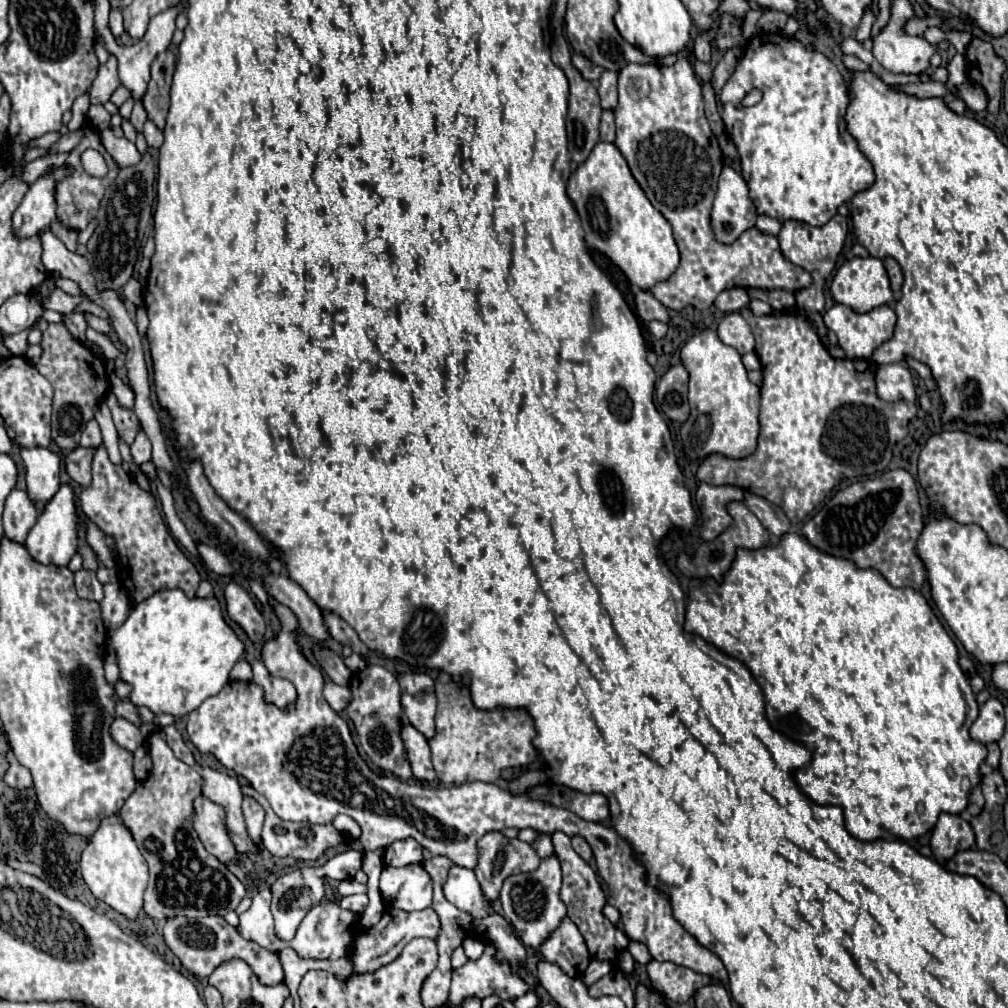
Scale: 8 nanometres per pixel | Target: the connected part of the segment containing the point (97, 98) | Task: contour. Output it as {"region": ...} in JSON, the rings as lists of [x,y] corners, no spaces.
{"region":[[[110,54],[108,62],[100,66],[96,80],[92,82],[88,96],[90,96],[90,104],[106,104],[110,100],[110,96],[114,94],[114,90],[120,86],[118,80],[118,60],[114,54]]]}

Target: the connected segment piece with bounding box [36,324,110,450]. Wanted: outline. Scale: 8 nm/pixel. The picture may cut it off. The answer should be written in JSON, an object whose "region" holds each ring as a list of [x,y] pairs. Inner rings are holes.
{"region":[[[50,324],[48,330],[42,334],[40,348],[42,348],[42,356],[36,368],[54,388],[52,440],[60,450],[74,450],[78,448],[84,426],[94,418],[94,408],[108,394],[110,384],[108,384],[106,364],[84,342],[74,338],[64,324]]]}

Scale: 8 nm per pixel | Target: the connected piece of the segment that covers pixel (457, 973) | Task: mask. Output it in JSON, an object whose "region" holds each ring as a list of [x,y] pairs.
{"region":[[[486,944],[484,954],[478,960],[468,960],[462,968],[454,970],[452,976],[452,988],[450,988],[450,1000],[448,1006],[458,1006],[464,998],[468,996],[478,996],[478,998],[486,998],[490,994],[496,994],[500,998],[508,998],[508,1000],[516,1000],[520,996],[524,996],[526,992],[530,992],[532,988],[526,984],[526,980],[512,970],[510,964],[502,962],[496,958],[496,948],[494,944]]]}

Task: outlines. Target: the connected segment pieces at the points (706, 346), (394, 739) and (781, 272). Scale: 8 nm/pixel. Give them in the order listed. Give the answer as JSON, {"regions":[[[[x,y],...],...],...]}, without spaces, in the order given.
{"regions":[[[[704,330],[682,348],[682,364],[690,374],[690,418],[680,426],[684,452],[692,460],[704,460],[710,454],[742,458],[754,454],[758,446],[758,408],[760,388],[748,380],[740,354],[722,344],[716,332]]],[[[366,666],[366,670],[354,674],[354,678],[350,682],[350,690],[352,690],[354,700],[348,706],[346,714],[354,722],[354,728],[358,732],[358,738],[360,738],[364,752],[374,762],[374,766],[378,766],[380,770],[408,782],[412,778],[412,770],[410,770],[410,762],[406,756],[404,742],[400,738],[402,704],[400,704],[398,680],[394,678],[394,674],[390,674],[382,666]]],[[[678,54],[678,60],[672,66],[662,64],[630,64],[618,72],[618,106],[614,110],[616,116],[616,148],[626,158],[632,176],[646,192],[648,200],[660,214],[670,222],[674,230],[676,244],[680,248],[680,266],[676,274],[656,286],[656,298],[670,310],[682,310],[684,306],[694,306],[706,310],[714,304],[716,296],[722,290],[730,290],[736,286],[742,288],[760,288],[760,290],[786,290],[798,292],[812,284],[812,276],[800,266],[788,262],[778,246],[778,238],[760,234],[758,228],[746,230],[740,236],[740,244],[718,244],[714,240],[710,228],[710,210],[714,200],[714,188],[718,182],[718,174],[724,166],[722,150],[718,146],[716,136],[712,134],[708,120],[704,116],[704,100],[702,88],[694,74],[694,68],[686,54]]]]}

